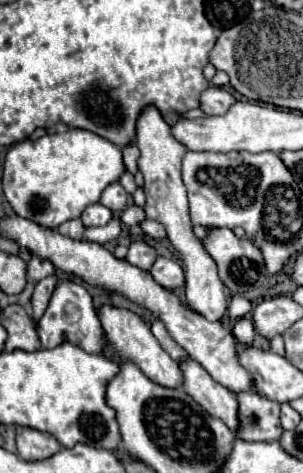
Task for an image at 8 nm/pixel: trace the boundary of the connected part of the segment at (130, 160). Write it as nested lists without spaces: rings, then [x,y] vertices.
[[[130,142],[130,144],[122,146],[122,156],[124,156],[126,170],[132,172],[132,174],[136,174],[136,170],[138,170],[138,166],[136,166],[136,160],[138,160],[138,148],[136,148],[136,144]]]

